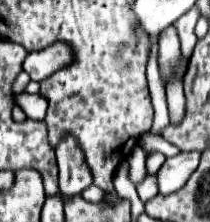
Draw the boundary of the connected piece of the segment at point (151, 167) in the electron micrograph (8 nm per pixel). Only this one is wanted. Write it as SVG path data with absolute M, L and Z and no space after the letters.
M159 152L151 154L146 159L146 170L149 174L155 174L166 161L166 157Z

